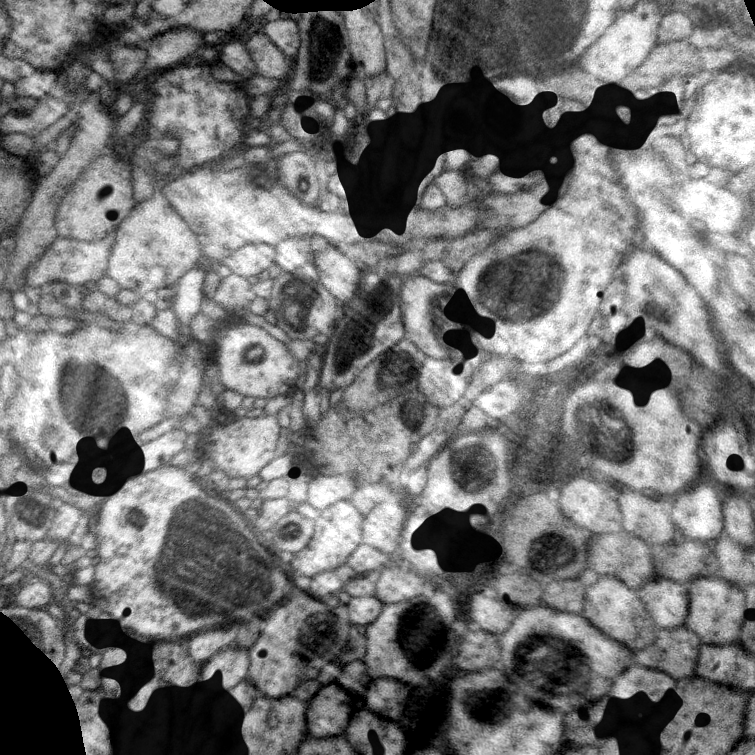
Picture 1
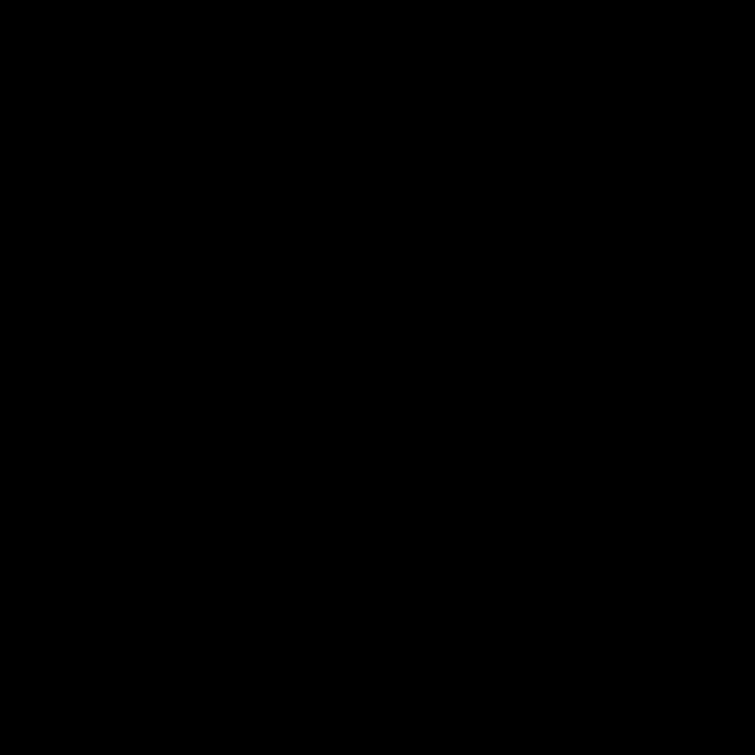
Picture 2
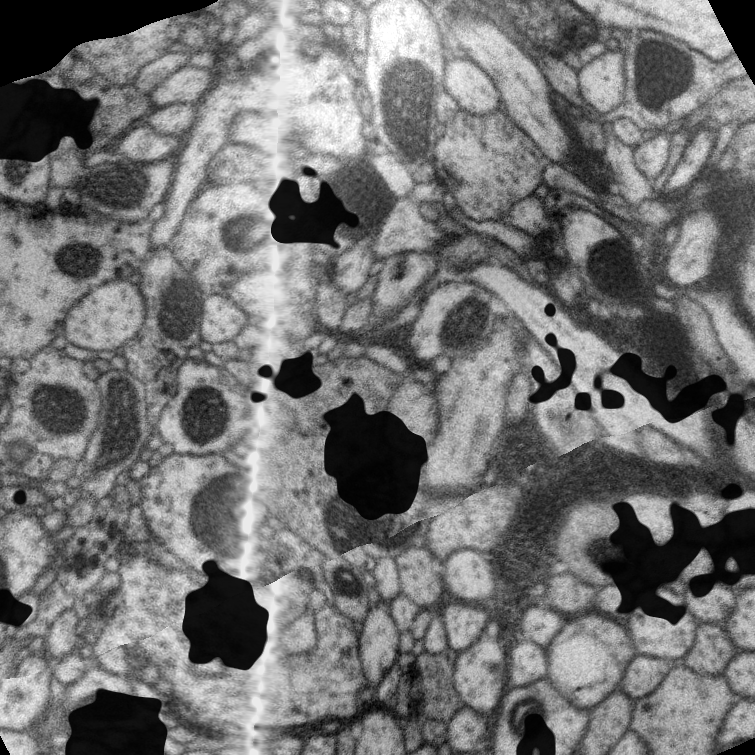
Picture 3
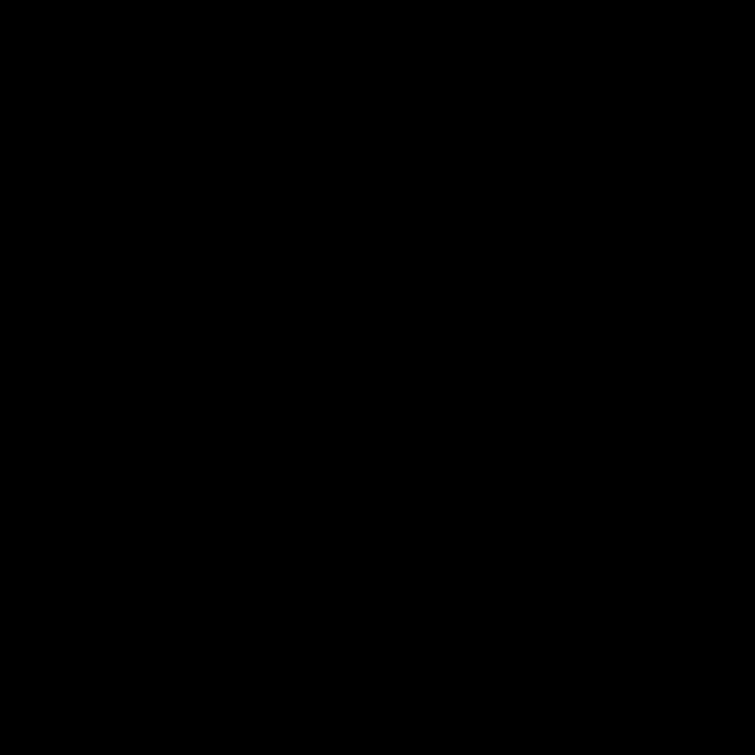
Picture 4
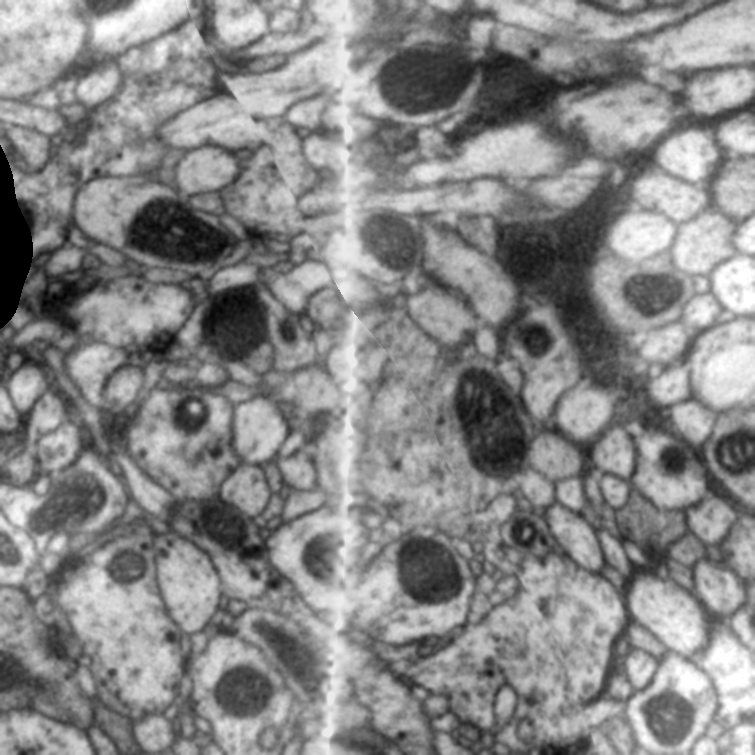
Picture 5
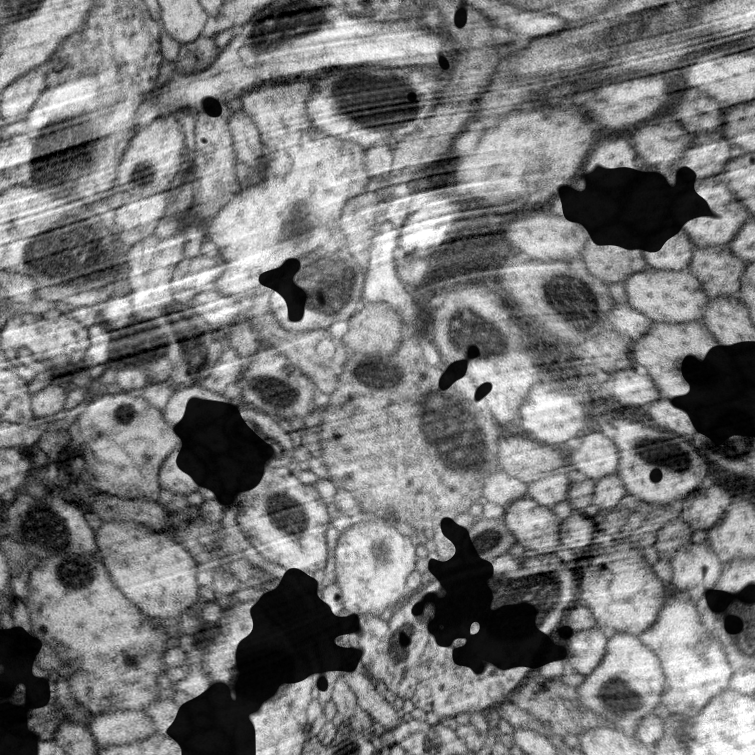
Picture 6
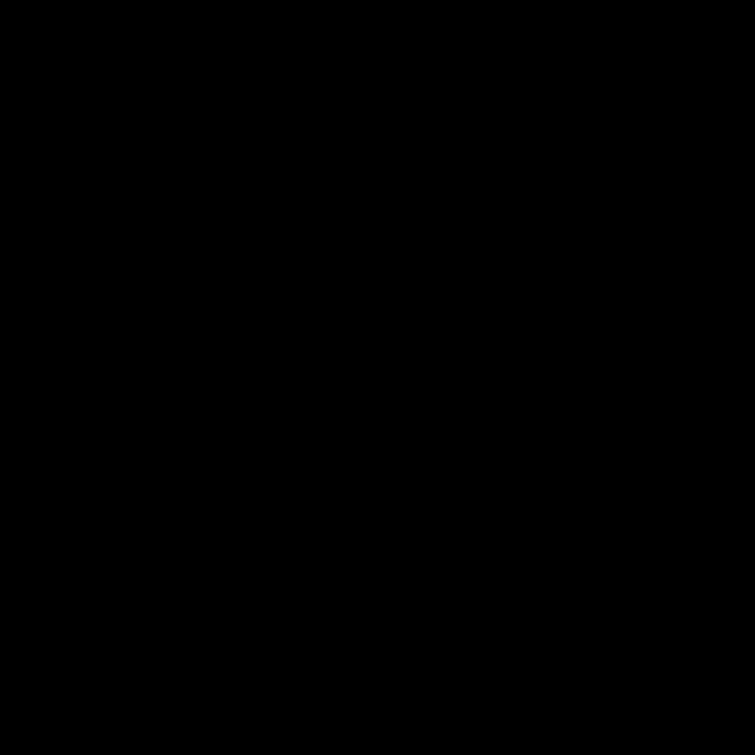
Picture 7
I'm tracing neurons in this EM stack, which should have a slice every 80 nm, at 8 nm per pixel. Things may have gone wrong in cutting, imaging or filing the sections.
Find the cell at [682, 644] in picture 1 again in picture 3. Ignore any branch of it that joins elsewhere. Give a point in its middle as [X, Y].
[712, 651]

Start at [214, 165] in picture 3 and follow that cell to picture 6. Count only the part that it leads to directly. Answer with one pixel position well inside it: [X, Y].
[50, 405]

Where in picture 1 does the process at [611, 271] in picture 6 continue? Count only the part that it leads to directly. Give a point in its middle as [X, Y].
[622, 556]

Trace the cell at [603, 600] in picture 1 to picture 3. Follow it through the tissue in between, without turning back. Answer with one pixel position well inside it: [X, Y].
[661, 628]

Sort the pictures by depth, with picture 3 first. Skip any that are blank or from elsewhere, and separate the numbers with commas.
3, 5, 6, 1

